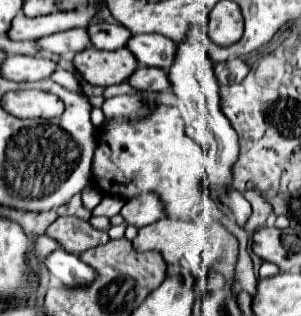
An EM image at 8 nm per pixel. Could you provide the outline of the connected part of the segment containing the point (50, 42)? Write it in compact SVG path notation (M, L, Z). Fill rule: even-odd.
M76 27L76 29L62 31L62 33L54 33L54 35L42 37L36 43L38 43L40 49L56 53L60 57L68 57L68 59L72 59L76 53L84 51L86 47L90 47L86 27Z

